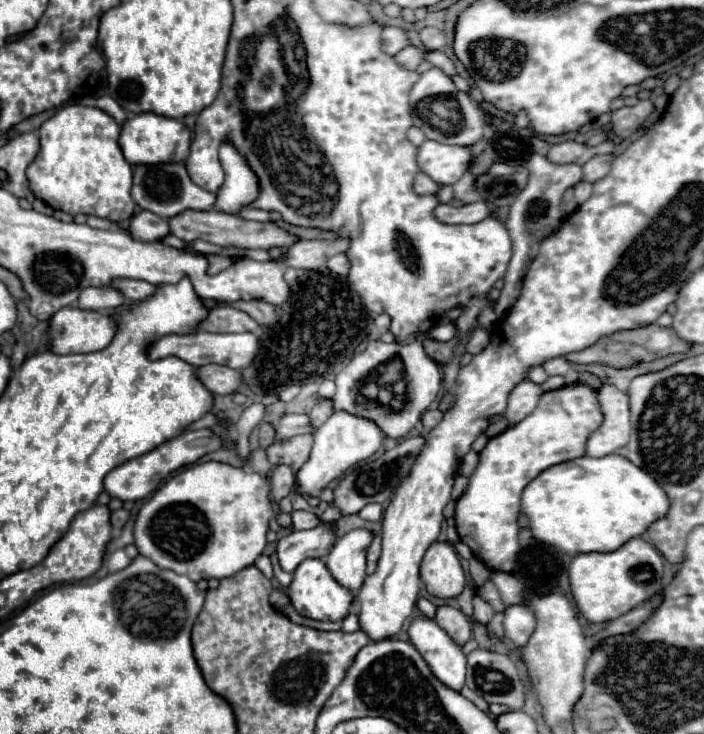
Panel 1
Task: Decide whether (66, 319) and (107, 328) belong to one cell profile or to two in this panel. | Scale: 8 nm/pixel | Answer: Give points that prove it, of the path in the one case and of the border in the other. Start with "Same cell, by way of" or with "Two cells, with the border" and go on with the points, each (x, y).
Same cell, by way of (88, 331), (101, 335)

